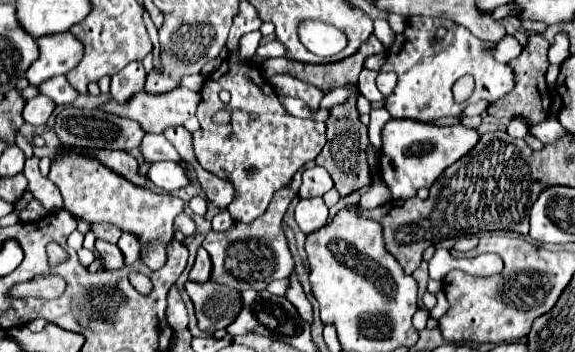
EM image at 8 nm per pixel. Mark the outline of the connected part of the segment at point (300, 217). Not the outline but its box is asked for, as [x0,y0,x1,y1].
[295,197,329,235]

